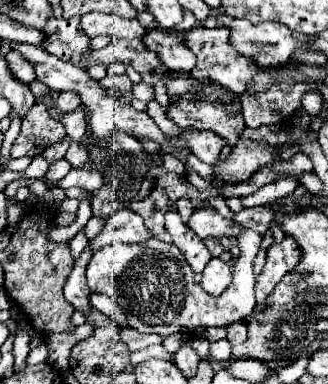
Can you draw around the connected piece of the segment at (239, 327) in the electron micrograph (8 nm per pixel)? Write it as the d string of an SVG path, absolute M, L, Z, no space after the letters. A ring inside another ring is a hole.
M234 322L234 324L230 324L230 326L226 326L226 332L228 332L228 342L232 344L232 346L236 346L236 344L242 344L244 340L246 340L246 324L244 322Z

